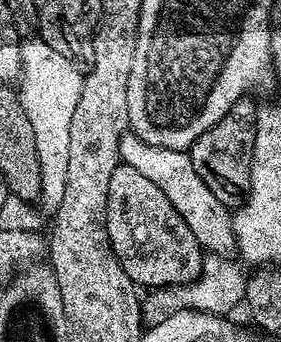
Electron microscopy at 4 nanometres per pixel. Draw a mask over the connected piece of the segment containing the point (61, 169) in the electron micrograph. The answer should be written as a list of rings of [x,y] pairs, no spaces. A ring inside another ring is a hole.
[[[39,36],[21,41],[21,74],[18,79],[20,103],[34,128],[34,145],[38,148],[38,168],[42,172],[42,188],[38,203],[48,216],[55,215],[66,192],[66,171],[70,161],[70,120],[78,96],[82,96],[84,74],[71,58],[54,52]]]

